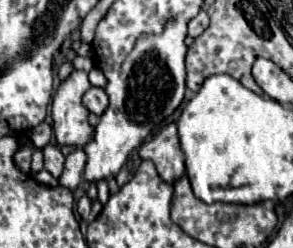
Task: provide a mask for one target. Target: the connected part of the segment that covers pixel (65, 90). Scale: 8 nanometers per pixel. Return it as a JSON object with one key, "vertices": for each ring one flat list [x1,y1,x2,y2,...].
{"vertices":[[74,70,62,80,62,94,52,96,52,132,60,146,84,148,94,136,88,122,90,112,82,104,82,96,90,86,88,74]]}

